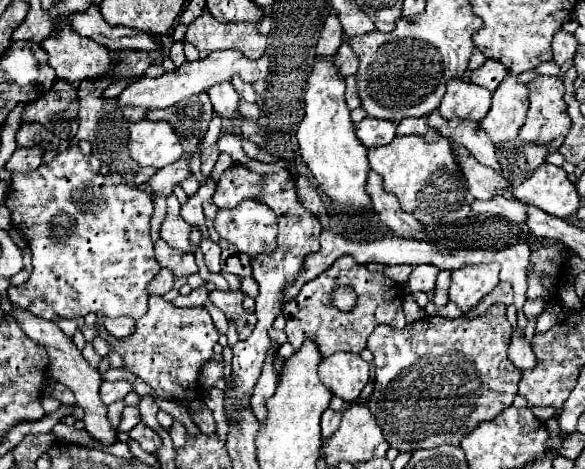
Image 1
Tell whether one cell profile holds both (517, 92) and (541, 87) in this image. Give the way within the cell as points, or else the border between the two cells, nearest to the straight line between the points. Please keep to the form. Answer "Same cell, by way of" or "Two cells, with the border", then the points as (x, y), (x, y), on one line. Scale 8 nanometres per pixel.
Two cells, with the border (518, 136), (518, 132), (521, 130), (521, 127), (525, 124), (526, 114), (529, 106), (528, 84)

